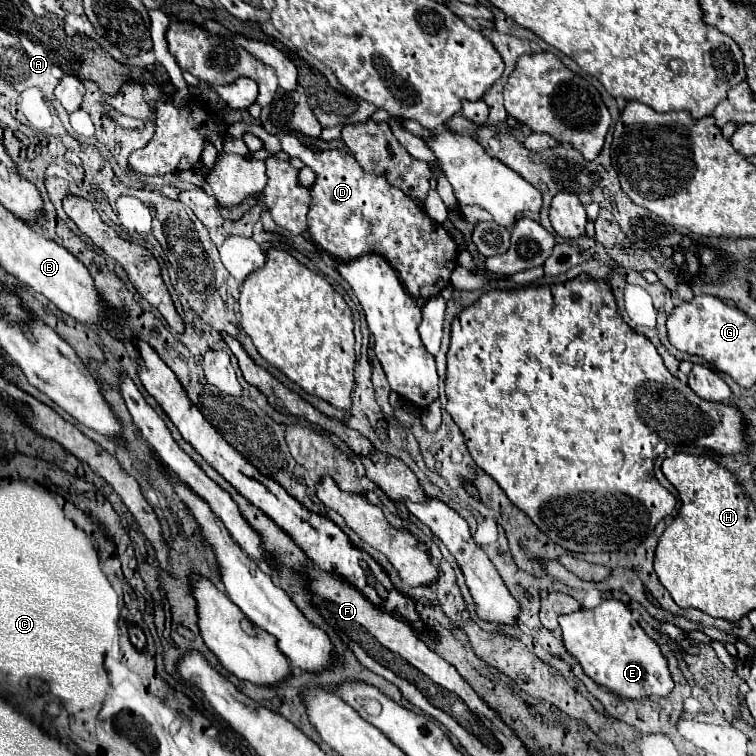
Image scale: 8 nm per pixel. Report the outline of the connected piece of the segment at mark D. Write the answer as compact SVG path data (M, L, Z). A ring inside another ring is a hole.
M279 135L281 149L289 157L301 159L307 167L311 167L317 175L313 187L309 189L311 207L307 213L307 229L311 239L323 247L327 253L337 257L339 261L353 261L365 253L377 253L389 261L389 265L397 271L403 281L407 293L411 297L431 299L441 295L441 291L451 283L451 273L457 267L457 243L449 235L442 224L435 223L425 209L421 209L411 197L407 197L401 189L387 183L387 179L377 177L373 173L365 173L359 163L355 163L353 155L347 151L331 149L331 151L311 151L293 135Z

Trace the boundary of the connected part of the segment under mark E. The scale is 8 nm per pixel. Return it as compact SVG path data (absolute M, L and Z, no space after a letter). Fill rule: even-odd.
M615 599L601 601L593 609L561 615L559 625L563 631L565 649L579 661L583 671L595 683L607 687L617 697L659 699L671 693L673 681L659 645L639 627L625 603Z

